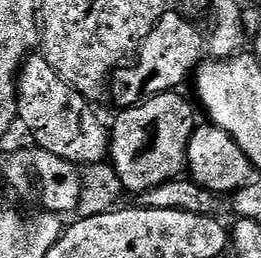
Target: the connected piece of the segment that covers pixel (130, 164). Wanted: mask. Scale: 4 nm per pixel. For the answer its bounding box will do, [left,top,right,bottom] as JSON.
[110,91,198,194]

